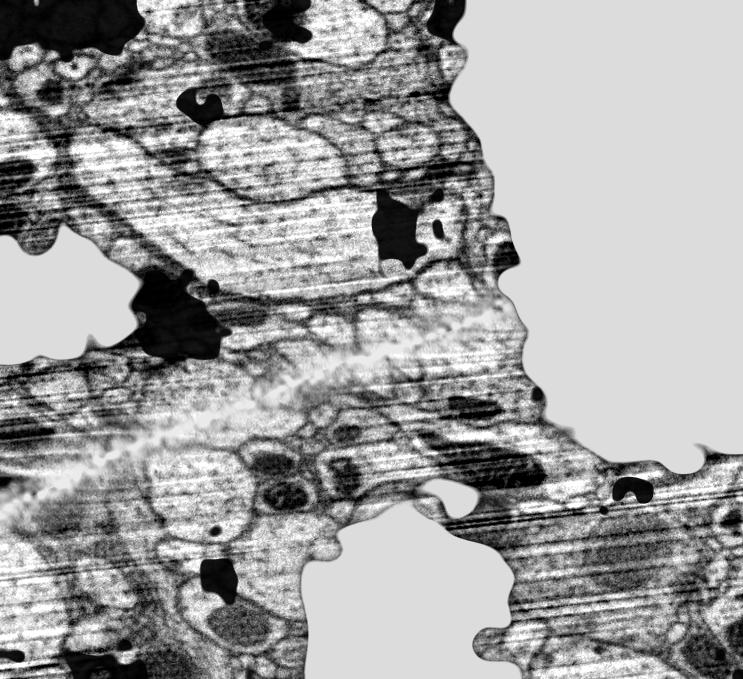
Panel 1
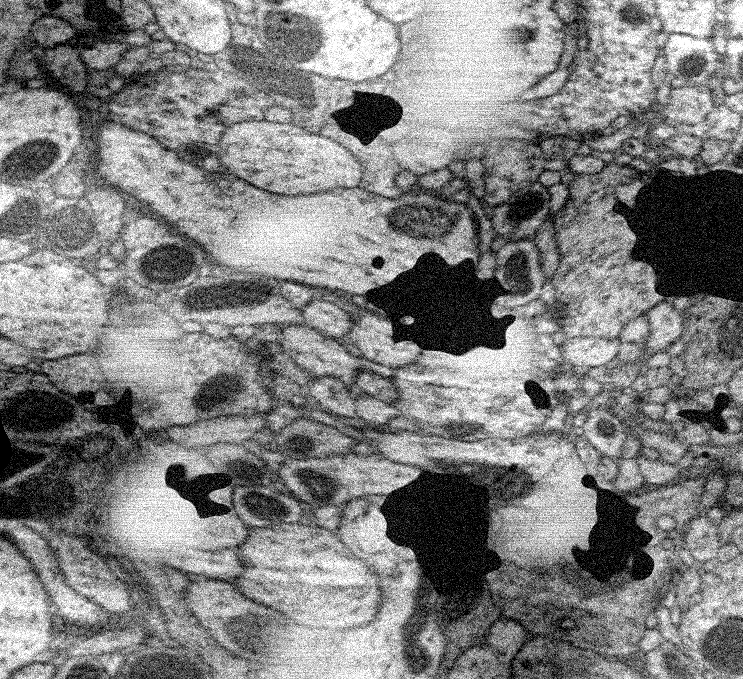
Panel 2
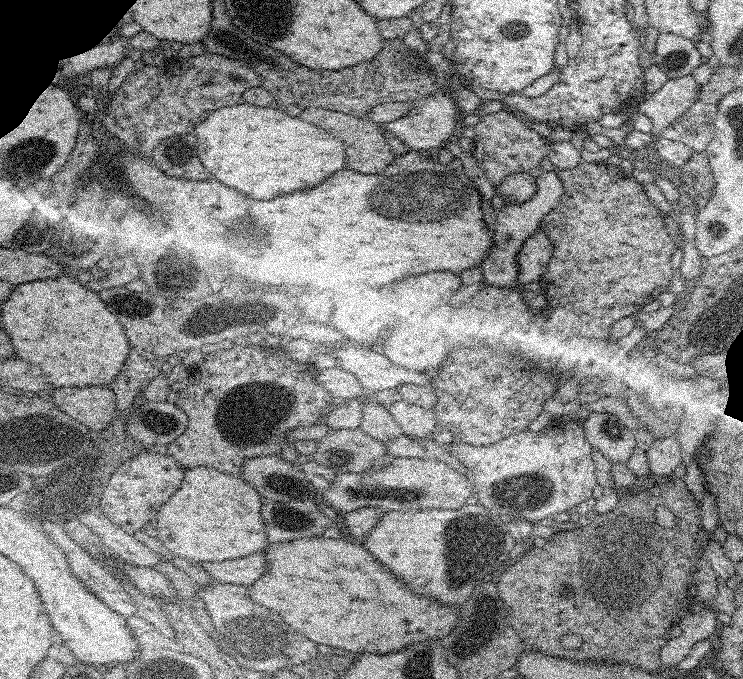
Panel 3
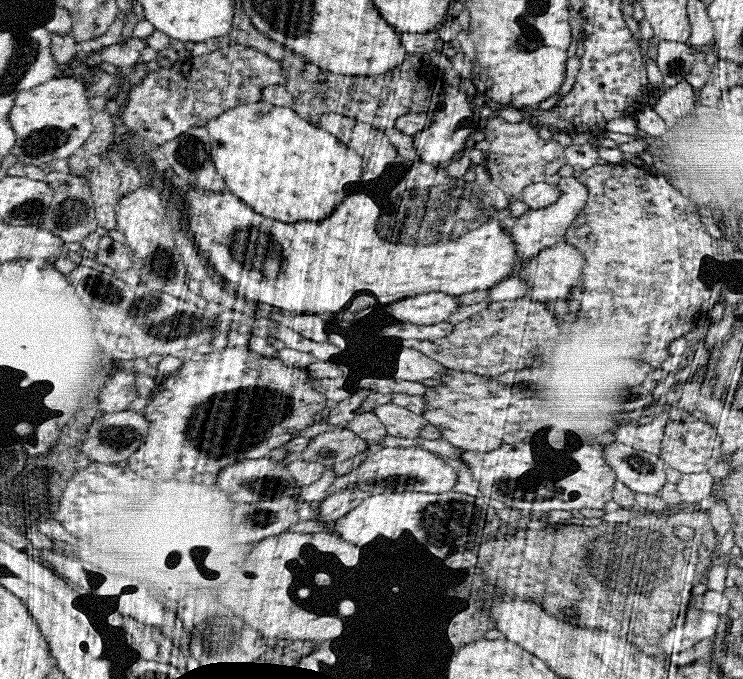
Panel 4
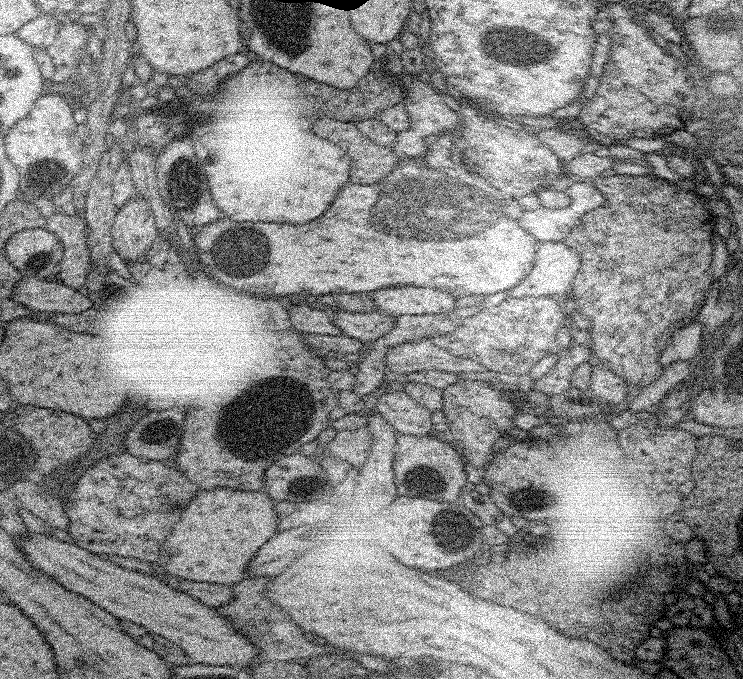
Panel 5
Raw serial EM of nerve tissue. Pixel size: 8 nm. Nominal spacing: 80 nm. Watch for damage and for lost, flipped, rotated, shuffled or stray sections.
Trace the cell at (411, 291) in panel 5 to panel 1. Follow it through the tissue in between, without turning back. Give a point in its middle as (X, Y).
(452, 280)

